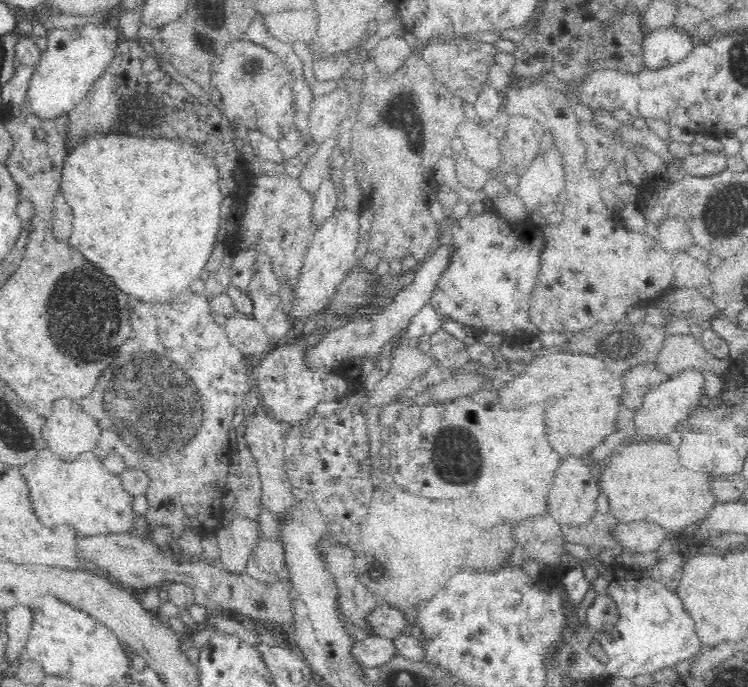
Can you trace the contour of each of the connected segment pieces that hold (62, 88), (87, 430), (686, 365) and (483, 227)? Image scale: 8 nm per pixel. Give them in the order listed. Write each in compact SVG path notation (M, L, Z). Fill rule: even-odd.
M110 22L88 23L80 28L53 28L46 33L46 50L34 67L26 99L42 118L66 118L91 92L91 88L109 68L120 42L119 28Z
M62 398L54 402L52 414L42 426L42 436L62 460L70 462L84 450L94 448L98 426L74 400Z
M690 333L666 335L655 364L668 379L688 369L723 375L732 365L730 360L715 358L704 348L701 340Z
M490 210L468 213L459 220L449 221L448 225L452 234L450 256L446 269L441 272L428 298L440 320L458 323L477 333L502 334L504 342L509 344L525 340L524 332L530 330L530 292L535 284L541 255L546 250L544 230L539 224L527 221L524 232L522 224L514 225L491 214ZM514 227L520 228L520 232L510 230Z

